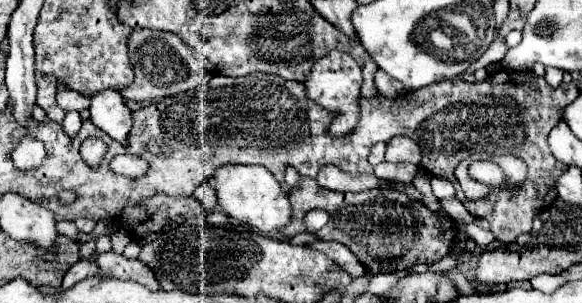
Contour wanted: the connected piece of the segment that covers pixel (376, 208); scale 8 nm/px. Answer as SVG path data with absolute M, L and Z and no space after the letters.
M300 177L298 187L290 189L288 199L292 205L292 235L304 231L304 213L320 207L330 215L326 227L320 229L320 239L338 241L350 247L370 273L380 273L380 269L382 273L404 271L414 263L436 263L448 253L448 247L458 233L456 223L452 219L442 221L420 201L412 201L404 193L394 189L338 193L320 187L310 177Z

